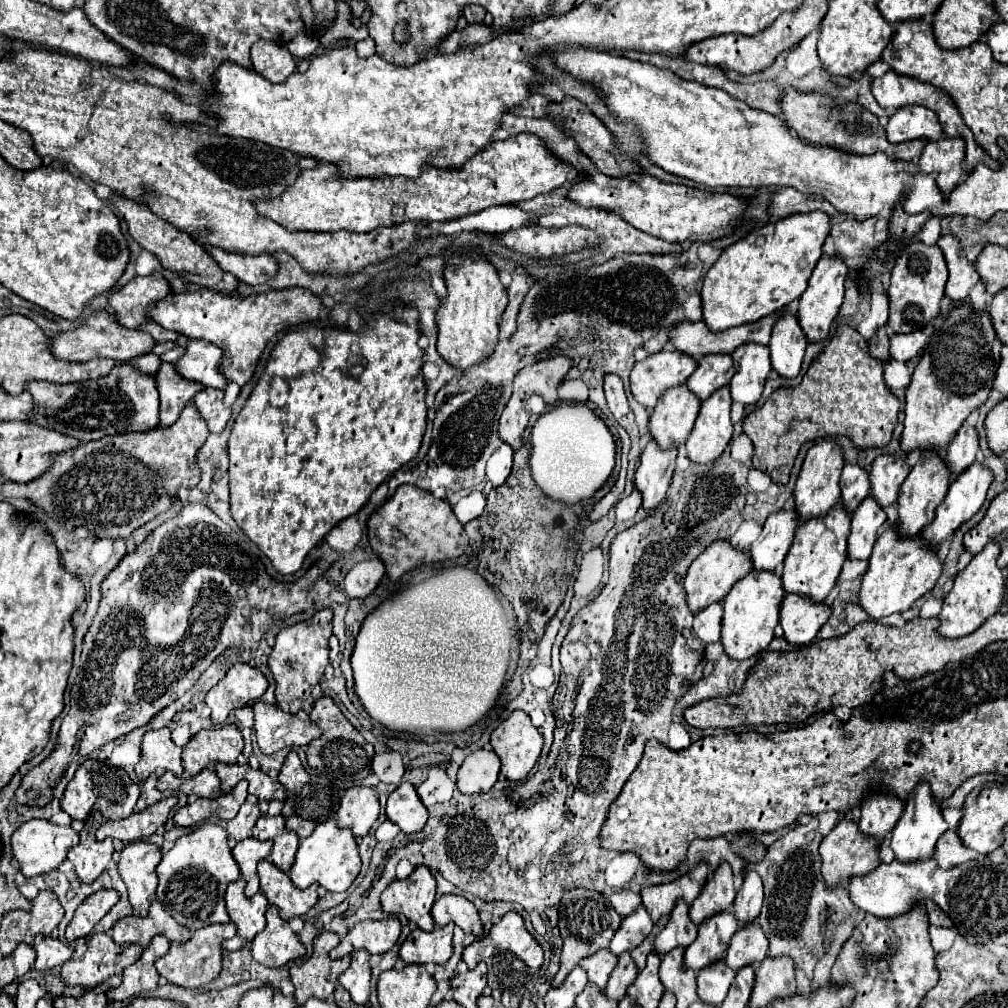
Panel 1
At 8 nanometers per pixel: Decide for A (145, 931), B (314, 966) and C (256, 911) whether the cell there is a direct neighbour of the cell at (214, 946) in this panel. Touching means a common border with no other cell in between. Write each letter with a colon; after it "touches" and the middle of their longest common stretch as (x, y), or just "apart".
A: touches (182, 942)
B: apart
C: touches (232, 936)

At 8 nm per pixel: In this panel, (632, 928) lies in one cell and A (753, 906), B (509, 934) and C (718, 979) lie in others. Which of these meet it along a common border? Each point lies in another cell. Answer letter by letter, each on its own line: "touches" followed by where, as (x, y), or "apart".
A: apart
B: apart
C: apart

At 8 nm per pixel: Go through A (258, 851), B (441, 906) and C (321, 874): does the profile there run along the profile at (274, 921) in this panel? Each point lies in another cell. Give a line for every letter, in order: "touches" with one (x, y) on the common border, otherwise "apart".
A: apart
B: apart
C: apart

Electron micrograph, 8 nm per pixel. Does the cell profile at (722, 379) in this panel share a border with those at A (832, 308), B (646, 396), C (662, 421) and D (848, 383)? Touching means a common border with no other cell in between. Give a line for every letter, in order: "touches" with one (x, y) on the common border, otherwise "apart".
A: apart
B: touches (693, 372)
C: touches (692, 393)
D: apart

